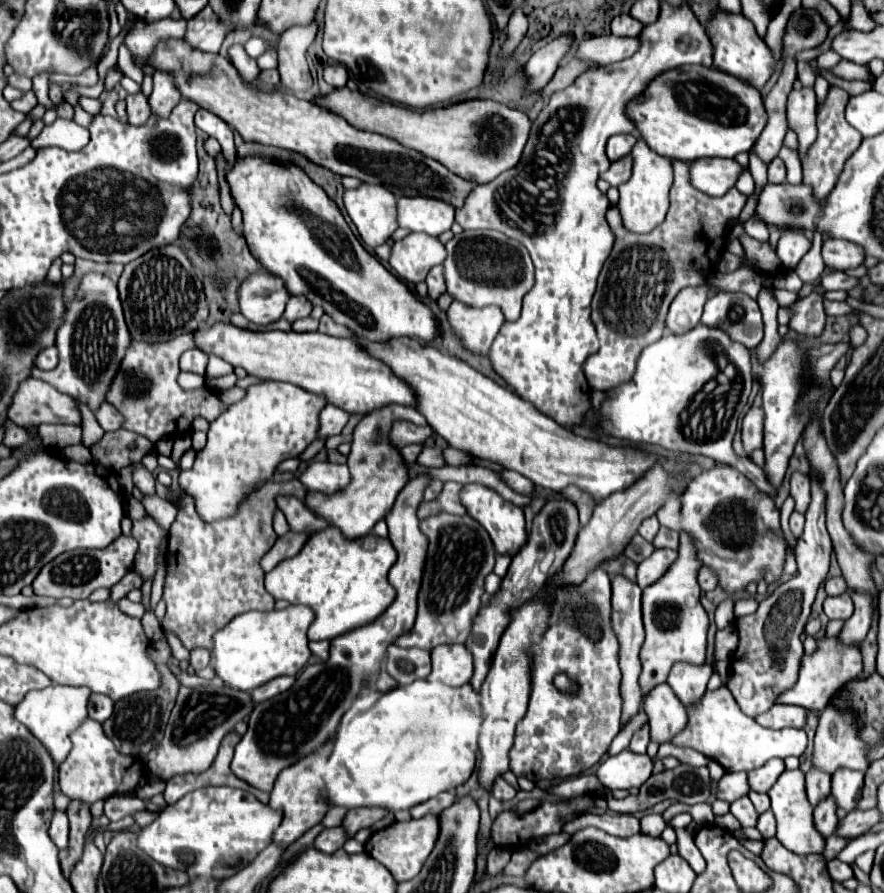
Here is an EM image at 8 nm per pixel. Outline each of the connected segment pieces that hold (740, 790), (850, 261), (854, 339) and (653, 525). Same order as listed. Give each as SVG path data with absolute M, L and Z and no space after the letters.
M735 772L735 774L725 774L717 782L717 798L733 802L741 796L749 794L749 782L747 782L747 772Z
M829 238L823 242L823 260L825 266L831 266L835 270L849 270L865 262L865 252L853 242Z
M855 324L855 326L849 328L849 338L851 338L851 344L853 346L861 346L865 342L865 338L867 338L867 332L865 332L863 326Z
M653 516L653 518L647 518L643 524L641 524L641 528L639 528L639 534L647 540L647 542L653 542L653 538L655 538L655 534L659 532L659 520Z

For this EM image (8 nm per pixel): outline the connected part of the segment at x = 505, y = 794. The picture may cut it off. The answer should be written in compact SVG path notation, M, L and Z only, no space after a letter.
M497 778L497 782L493 782L493 794L491 794L493 798L497 798L501 802L509 802L515 798L515 794L517 794L517 790L511 784L507 784L503 778Z

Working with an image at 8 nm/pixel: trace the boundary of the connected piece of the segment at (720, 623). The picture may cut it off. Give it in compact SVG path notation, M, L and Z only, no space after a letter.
M725 598L717 610L715 610L714 621L717 629L723 629L733 623L735 616L733 616L733 606L735 606L735 598Z

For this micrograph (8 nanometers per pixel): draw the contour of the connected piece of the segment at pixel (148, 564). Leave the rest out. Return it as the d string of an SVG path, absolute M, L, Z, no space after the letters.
M145 514L141 520L133 520L131 534L139 542L133 570L141 574L143 581L153 582L159 568L159 554L167 554L167 530Z

